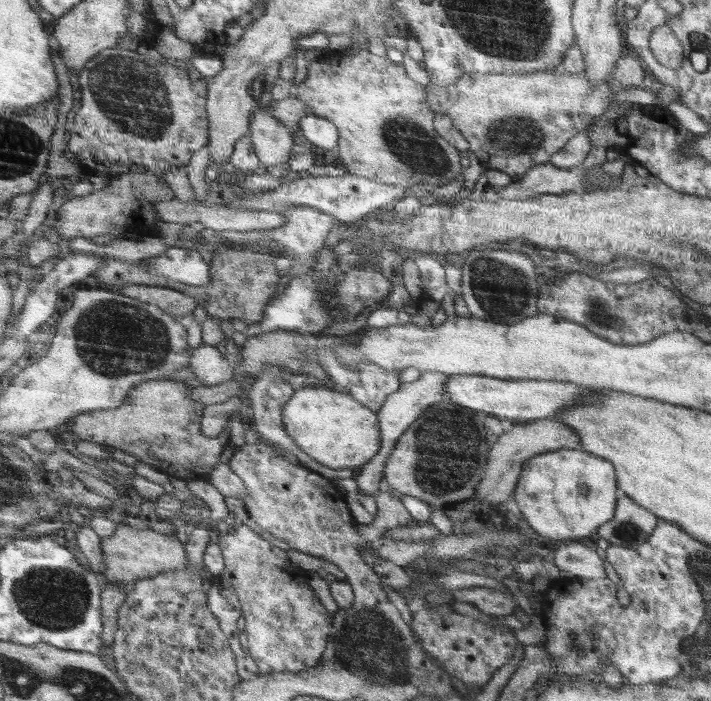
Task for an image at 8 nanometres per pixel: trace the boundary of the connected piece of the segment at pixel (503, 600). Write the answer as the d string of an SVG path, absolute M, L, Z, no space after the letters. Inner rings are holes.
M476 586L476 588L454 590L452 594L454 594L454 602L458 600L473 604L486 615L493 615L494 617L512 614L515 611L515 606L518 605L515 598L505 590L497 592L492 588Z

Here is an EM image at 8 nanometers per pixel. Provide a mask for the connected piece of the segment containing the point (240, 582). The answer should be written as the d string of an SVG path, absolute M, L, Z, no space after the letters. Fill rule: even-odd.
M240 523L223 537L220 546L226 564L220 577L231 584L238 596L241 614L246 620L249 655L256 661L259 674L314 668L327 650L330 614L303 579L296 582L296 578L292 578L296 568L290 566L284 550Z

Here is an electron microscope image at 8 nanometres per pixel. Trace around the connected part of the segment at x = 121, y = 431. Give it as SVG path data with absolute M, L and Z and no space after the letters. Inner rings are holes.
M160 379L155 382L144 383L136 387L120 408L90 410L74 417L72 430L78 441L92 441L101 445L109 445L132 454L138 460L148 464L156 470L164 472L168 477L180 478L186 481L207 479L220 464L220 457L231 440L231 429L227 426L218 438L208 438L203 433L203 418L207 404L199 402L191 396L194 387L171 379Z

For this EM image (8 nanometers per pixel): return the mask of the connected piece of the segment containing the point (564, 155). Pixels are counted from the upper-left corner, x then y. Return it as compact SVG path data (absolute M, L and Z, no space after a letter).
M596 120L570 138L560 151L552 155L550 162L563 169L585 165L590 160L590 153L592 152L592 146L589 143L589 132L594 122Z

